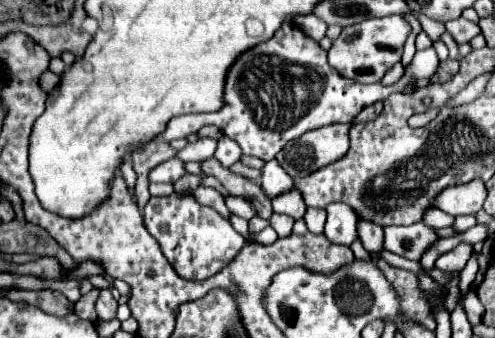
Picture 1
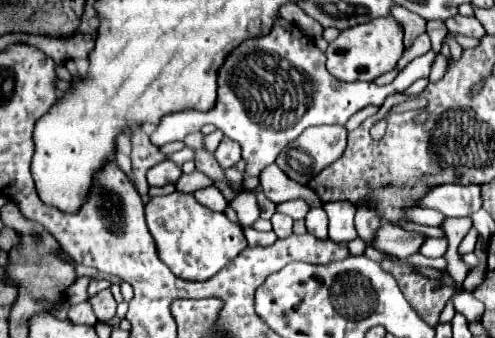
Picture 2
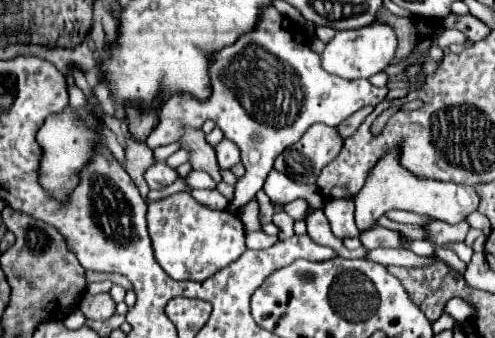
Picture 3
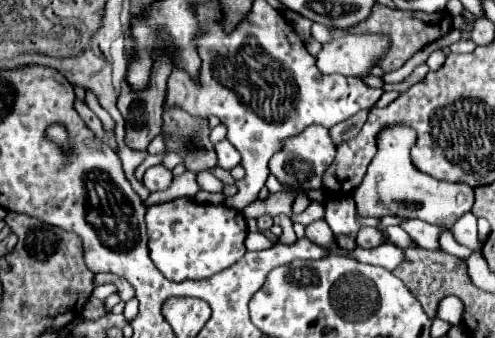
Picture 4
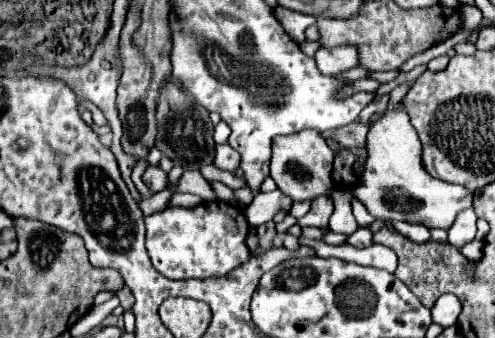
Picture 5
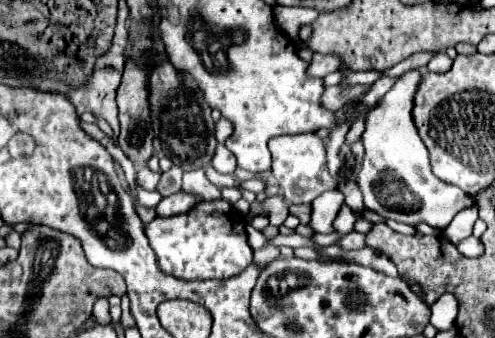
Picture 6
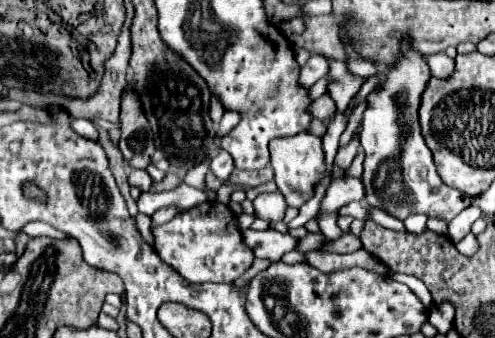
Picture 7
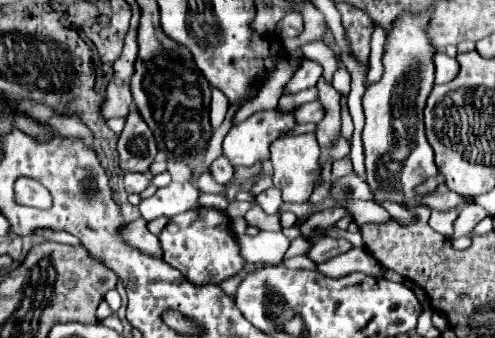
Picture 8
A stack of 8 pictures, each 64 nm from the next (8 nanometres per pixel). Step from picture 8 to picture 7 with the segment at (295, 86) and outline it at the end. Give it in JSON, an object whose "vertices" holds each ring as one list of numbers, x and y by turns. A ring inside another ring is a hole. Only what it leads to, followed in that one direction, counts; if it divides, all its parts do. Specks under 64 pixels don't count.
{"vertices":[[312,54,310,60,306,62,306,66,302,66,302,72,300,72,300,82,304,86,312,86,314,82,318,82,322,76,326,76,330,70,330,62,328,58,320,56,320,54]]}

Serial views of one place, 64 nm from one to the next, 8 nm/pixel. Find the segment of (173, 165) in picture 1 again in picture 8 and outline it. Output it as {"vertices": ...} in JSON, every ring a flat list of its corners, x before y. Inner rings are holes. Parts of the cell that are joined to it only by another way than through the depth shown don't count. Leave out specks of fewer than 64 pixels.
{"vertices":[[126,172,124,174,124,188,128,194,132,194,132,192,140,194,142,190,146,190,148,184,150,184,150,180,146,174,140,174,140,172]]}

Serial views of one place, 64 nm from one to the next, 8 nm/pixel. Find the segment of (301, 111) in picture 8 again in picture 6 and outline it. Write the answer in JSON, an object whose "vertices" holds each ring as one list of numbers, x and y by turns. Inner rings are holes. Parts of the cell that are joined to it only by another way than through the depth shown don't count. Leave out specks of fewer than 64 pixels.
{"vertices":[[338,84,338,86,328,86,322,94,322,104,328,108,328,110,340,110,348,100,352,98,358,98,358,96,364,96,372,86,370,84]]}

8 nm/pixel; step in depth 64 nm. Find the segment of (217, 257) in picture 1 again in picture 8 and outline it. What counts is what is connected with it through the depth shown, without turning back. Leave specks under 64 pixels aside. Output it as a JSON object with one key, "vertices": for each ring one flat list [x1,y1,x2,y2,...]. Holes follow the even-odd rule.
{"vertices":[[194,208,170,218,170,222,162,228,160,236,162,258,172,268,180,270,186,280,192,284,222,284,224,280,236,276,246,260,240,254,240,246,230,228,230,218,226,212,214,208]]}

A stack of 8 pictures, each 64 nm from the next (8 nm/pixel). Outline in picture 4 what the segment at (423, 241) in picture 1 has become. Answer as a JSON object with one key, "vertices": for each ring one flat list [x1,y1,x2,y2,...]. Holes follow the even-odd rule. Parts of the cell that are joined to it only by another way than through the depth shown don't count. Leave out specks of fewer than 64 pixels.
{"vertices":[[360,228,358,236,356,236,356,242,358,242,360,248,376,248,376,246,386,242,386,236,378,228]]}

